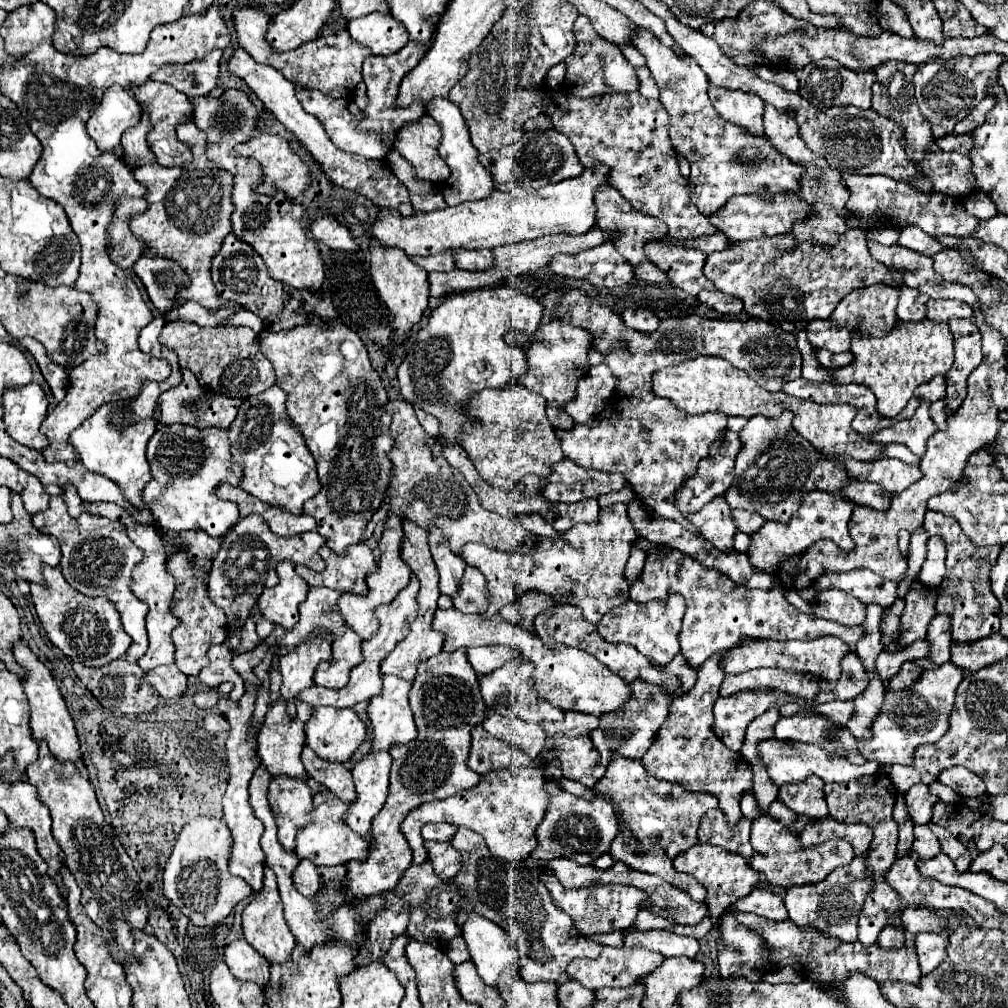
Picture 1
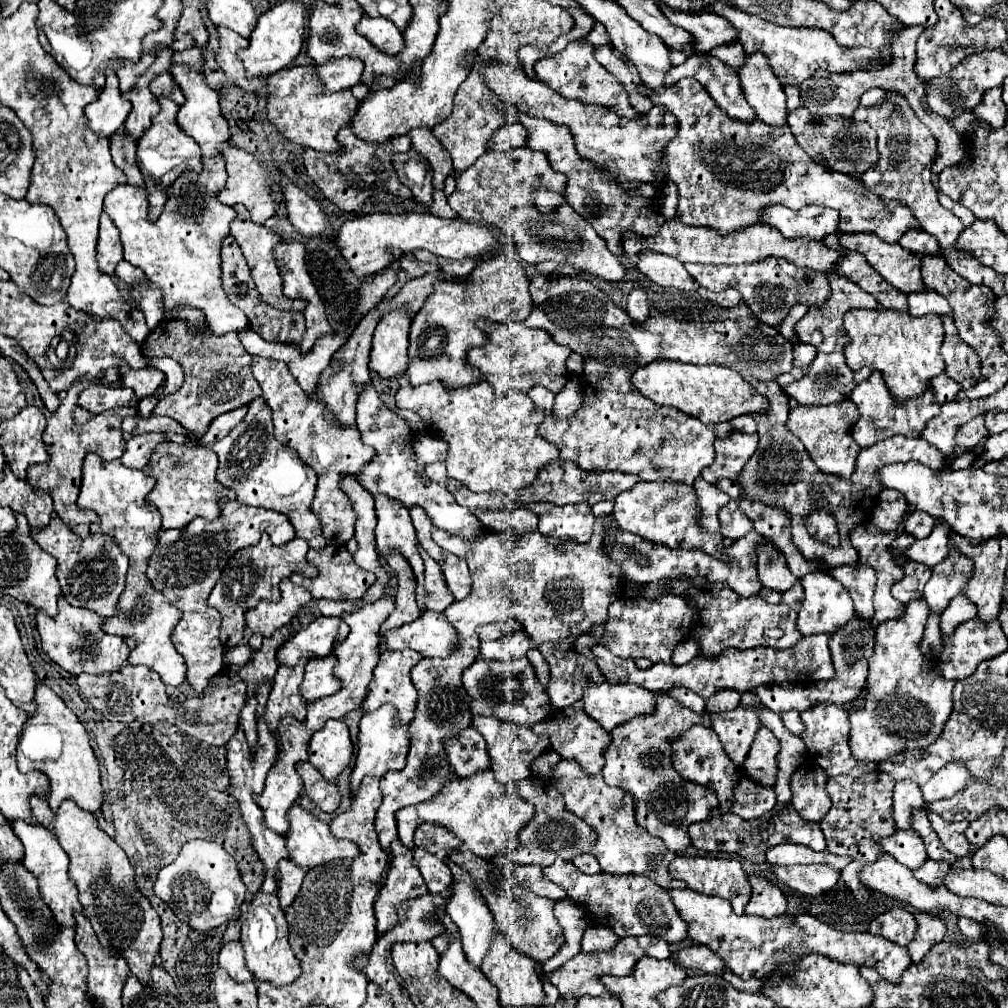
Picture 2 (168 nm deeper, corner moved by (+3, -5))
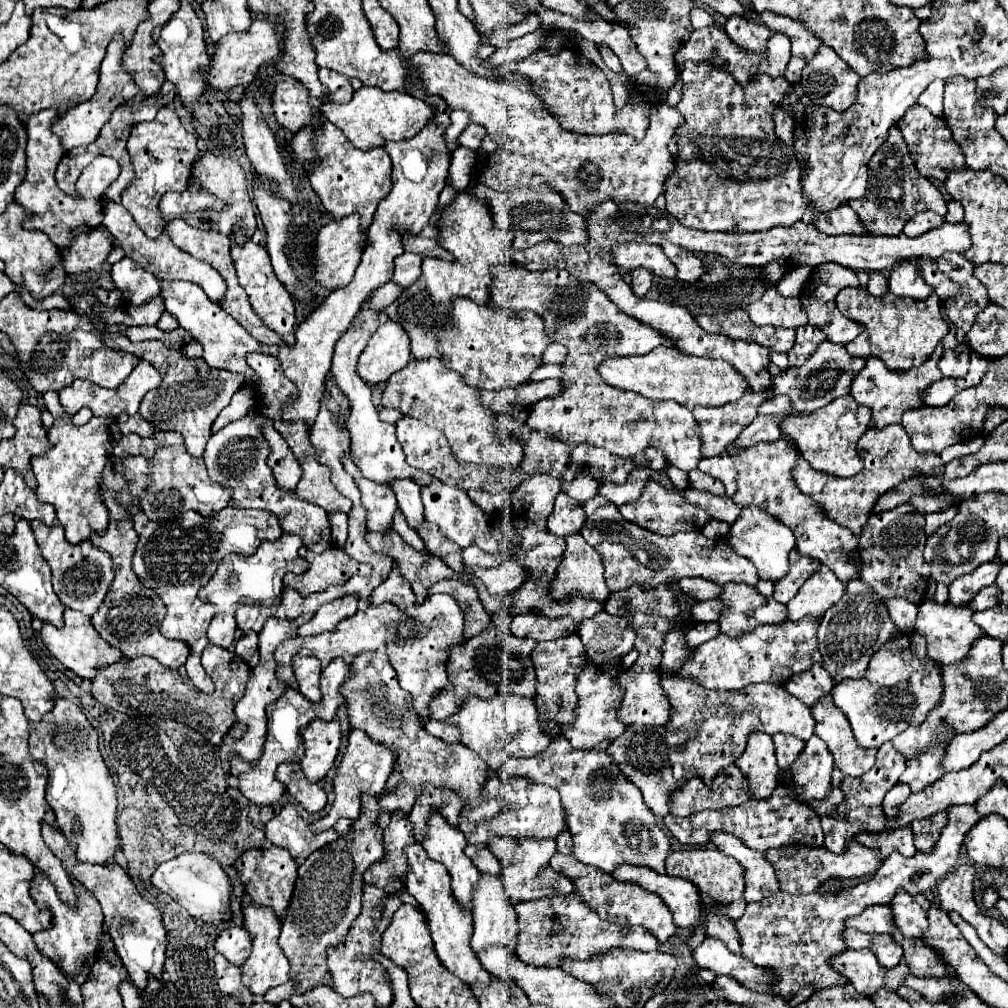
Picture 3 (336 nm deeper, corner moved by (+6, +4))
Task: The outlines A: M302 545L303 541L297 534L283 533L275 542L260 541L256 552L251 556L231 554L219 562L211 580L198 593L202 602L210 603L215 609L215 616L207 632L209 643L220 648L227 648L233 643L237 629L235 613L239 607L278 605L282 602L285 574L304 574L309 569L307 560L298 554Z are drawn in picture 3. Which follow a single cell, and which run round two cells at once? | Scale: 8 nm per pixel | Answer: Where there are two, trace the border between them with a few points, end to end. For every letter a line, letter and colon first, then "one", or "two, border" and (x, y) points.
A: one

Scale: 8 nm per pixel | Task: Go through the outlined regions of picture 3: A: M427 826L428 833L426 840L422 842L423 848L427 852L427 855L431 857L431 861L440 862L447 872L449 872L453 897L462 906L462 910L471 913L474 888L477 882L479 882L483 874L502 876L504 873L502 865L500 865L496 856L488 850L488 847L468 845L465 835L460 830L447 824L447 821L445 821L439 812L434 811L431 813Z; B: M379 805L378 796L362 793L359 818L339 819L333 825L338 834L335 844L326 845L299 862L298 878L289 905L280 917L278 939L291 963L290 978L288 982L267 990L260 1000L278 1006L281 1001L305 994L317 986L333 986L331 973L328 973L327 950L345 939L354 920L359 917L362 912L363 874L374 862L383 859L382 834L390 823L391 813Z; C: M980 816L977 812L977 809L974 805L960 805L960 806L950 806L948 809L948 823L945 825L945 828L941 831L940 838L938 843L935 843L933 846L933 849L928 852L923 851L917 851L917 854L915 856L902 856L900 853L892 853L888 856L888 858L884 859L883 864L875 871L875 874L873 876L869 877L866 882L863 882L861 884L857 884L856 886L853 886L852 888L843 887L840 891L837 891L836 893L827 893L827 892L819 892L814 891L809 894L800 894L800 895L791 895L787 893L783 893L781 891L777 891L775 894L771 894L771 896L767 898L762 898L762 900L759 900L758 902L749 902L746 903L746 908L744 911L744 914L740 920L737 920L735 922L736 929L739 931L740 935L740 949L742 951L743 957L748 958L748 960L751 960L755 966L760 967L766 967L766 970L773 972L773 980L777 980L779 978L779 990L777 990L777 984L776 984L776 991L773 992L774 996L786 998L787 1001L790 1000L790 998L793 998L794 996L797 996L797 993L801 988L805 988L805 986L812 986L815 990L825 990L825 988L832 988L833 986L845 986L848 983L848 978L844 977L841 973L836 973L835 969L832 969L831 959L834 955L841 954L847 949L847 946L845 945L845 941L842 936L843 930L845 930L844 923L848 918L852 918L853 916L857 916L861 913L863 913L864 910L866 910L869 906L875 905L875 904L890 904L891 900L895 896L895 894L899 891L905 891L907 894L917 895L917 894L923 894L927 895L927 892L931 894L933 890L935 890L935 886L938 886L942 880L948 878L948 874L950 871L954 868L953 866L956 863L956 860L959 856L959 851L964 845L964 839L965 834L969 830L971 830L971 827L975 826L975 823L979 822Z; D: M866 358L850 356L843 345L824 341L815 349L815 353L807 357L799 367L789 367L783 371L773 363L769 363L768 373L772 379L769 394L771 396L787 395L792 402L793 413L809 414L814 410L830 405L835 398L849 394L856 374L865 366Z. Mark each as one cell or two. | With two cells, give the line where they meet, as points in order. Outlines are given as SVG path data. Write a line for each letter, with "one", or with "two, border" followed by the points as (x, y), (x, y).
A: two, border (467, 844), (464, 847), (464, 854), (482, 874)
B: one
C: one
D: one

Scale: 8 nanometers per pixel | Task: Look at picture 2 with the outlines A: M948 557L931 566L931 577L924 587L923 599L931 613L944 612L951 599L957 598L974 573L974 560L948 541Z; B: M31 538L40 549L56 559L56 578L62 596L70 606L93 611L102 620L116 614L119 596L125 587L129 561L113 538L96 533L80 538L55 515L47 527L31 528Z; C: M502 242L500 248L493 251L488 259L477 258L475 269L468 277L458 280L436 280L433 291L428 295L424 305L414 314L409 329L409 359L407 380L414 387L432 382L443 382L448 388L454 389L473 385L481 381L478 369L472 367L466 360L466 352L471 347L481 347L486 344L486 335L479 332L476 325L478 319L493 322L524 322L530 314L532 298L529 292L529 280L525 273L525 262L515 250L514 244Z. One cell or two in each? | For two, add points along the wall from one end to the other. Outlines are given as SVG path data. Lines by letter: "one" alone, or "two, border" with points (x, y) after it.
A: one
B: one
C: one

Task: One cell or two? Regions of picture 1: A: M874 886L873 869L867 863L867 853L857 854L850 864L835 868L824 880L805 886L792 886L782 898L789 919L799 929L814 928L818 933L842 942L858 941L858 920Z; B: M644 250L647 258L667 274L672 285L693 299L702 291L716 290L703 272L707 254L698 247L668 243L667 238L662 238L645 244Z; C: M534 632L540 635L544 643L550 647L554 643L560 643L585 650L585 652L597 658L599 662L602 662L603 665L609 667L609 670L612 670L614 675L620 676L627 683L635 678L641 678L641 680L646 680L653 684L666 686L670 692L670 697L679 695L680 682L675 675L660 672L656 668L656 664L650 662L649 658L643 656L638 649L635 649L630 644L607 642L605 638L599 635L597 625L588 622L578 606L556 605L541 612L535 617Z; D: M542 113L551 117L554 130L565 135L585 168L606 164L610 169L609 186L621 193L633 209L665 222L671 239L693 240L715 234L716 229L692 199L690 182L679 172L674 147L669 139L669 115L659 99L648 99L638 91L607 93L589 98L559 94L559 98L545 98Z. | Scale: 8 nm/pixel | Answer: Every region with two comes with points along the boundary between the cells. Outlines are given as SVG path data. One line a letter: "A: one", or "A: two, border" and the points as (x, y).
A: one
B: one
C: one
D: one

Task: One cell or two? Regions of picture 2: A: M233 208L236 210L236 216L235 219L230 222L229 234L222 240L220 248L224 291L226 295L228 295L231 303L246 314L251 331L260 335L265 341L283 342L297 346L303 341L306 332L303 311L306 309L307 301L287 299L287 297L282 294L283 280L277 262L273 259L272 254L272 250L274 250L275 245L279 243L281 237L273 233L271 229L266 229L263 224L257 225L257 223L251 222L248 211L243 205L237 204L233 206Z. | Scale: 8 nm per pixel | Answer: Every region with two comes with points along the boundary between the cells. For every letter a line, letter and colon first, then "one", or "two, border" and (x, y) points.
A: two, border (229, 234), (245, 258), (251, 280), (261, 300), (279, 310), (302, 312)

